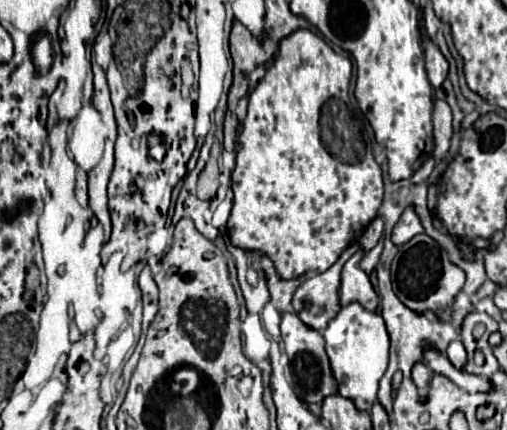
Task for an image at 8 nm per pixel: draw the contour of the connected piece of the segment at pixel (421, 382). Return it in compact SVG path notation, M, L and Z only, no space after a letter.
M417 363L417 365L413 367L413 381L417 383L419 390L427 391L429 379L431 379L431 369L429 369L425 363Z

